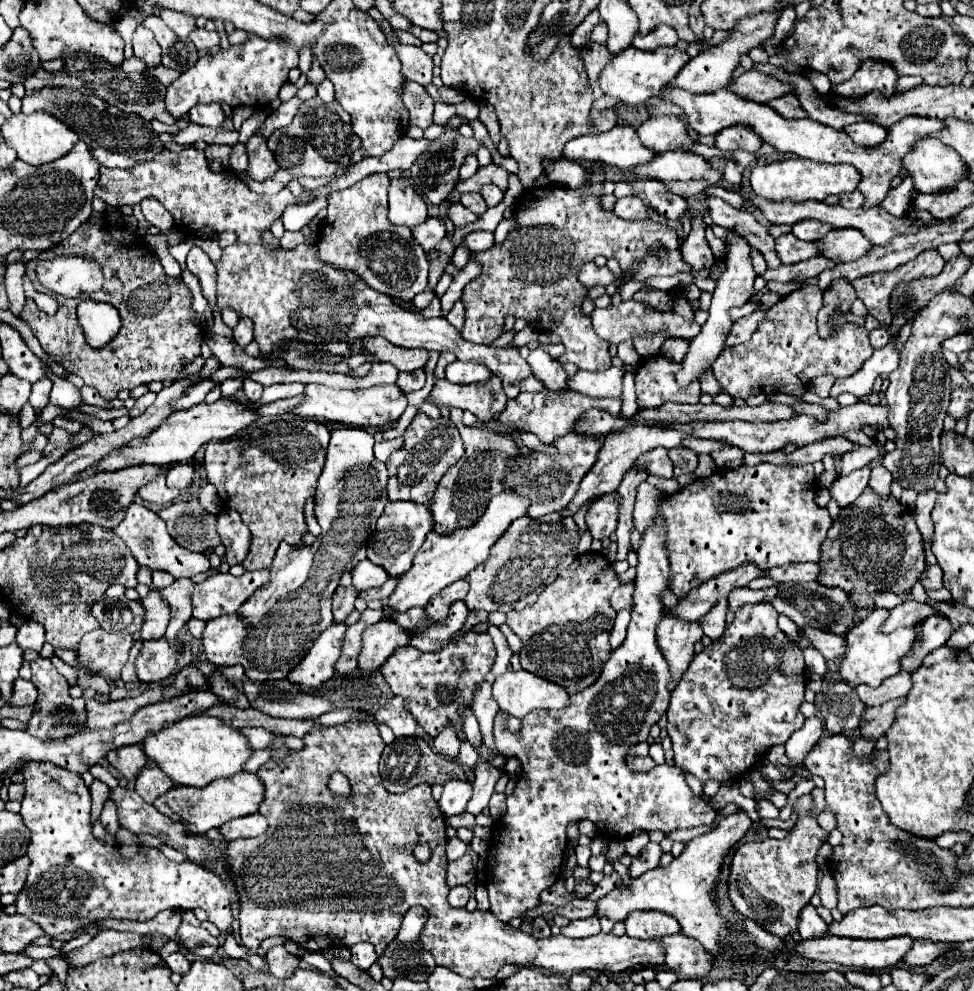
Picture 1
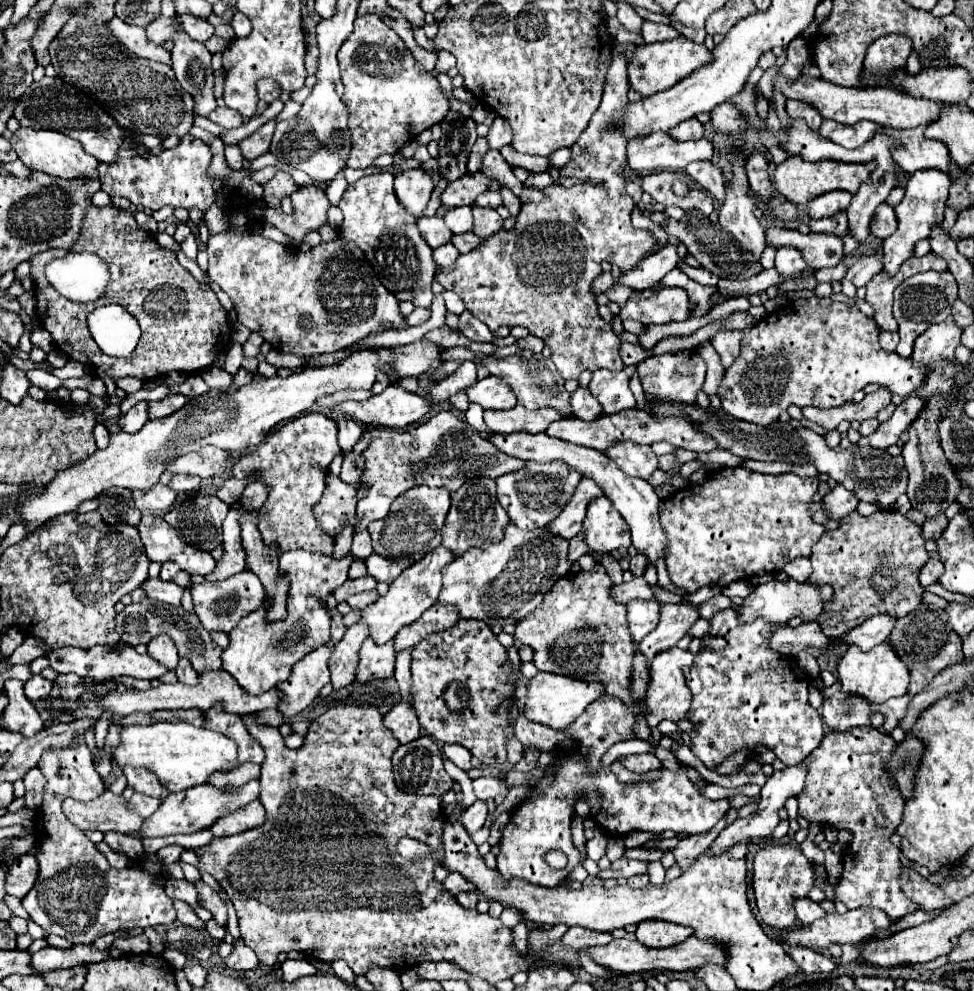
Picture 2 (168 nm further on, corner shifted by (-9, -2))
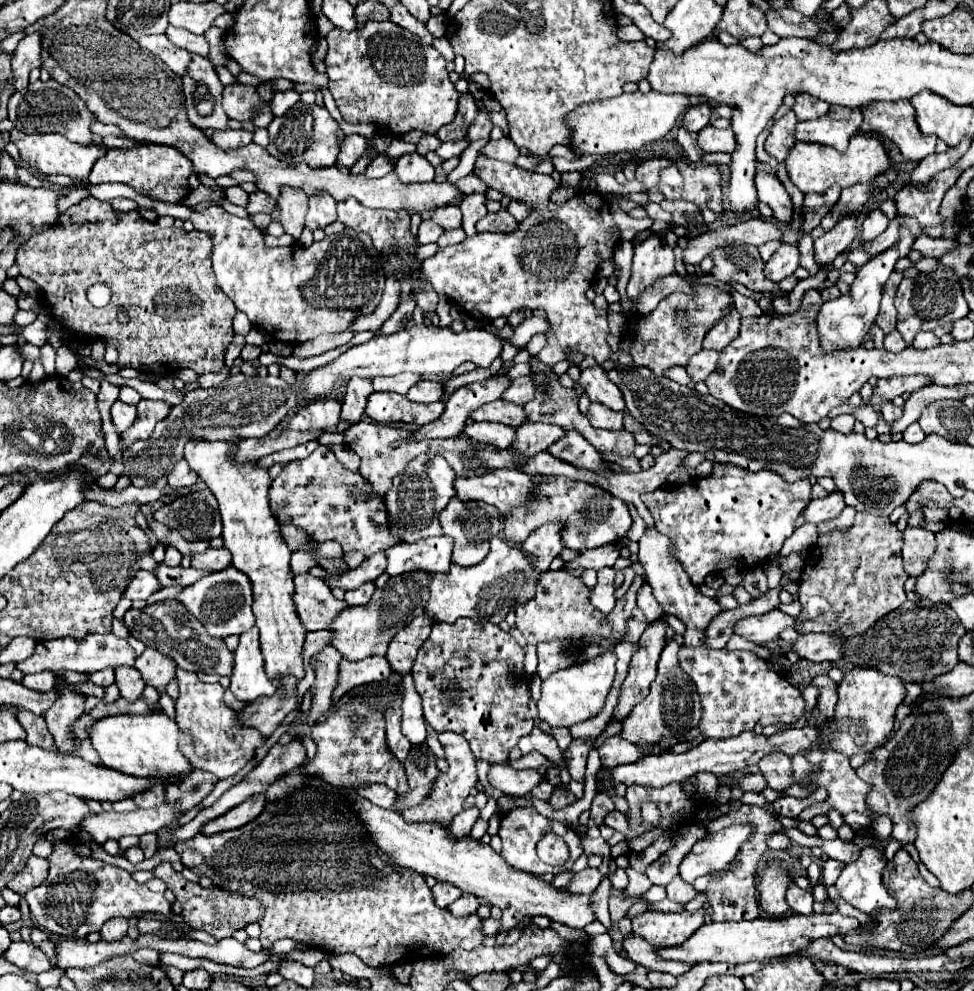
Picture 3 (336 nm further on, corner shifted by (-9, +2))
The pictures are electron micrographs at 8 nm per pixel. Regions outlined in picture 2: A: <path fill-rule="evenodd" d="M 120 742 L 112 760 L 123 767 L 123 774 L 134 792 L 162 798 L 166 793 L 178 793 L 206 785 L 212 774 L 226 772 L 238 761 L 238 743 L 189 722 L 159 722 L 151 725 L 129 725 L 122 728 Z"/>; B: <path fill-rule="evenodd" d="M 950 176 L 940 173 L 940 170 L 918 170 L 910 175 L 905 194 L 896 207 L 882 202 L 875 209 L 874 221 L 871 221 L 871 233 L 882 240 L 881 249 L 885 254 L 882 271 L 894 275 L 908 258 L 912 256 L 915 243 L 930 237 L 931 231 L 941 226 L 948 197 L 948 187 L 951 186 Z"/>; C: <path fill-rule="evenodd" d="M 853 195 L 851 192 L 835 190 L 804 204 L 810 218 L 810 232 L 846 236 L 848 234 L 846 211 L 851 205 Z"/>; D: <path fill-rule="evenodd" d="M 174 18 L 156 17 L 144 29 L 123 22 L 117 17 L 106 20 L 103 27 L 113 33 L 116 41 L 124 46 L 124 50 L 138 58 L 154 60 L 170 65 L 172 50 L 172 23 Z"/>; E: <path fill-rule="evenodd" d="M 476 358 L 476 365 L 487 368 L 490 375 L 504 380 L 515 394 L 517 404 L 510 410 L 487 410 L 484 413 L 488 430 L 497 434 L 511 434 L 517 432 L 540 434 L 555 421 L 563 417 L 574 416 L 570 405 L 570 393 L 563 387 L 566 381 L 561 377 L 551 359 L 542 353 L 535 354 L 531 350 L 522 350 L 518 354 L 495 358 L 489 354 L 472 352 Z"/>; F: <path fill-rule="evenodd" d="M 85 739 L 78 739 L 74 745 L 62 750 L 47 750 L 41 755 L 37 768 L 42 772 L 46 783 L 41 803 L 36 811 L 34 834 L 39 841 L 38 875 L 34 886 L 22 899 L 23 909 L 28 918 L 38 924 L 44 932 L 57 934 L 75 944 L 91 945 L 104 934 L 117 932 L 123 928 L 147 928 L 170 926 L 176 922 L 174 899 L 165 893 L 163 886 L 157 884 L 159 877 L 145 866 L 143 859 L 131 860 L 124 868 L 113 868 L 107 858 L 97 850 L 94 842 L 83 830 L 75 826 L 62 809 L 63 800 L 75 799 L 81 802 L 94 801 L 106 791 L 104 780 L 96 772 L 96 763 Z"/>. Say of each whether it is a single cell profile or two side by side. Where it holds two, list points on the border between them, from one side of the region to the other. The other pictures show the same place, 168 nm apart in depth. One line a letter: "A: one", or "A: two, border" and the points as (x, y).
A: two, border (121, 766), (126, 763), (143, 765), (154, 773), (160, 784), (167, 791)
B: two, border (896, 207), (897, 227), (882, 240)
C: two, border (845, 211), (827, 216), (810, 219)
D: two, border (144, 29), (143, 33), (153, 44), (160, 45), (169, 51)
E: two, border (517, 404), (519, 403), (527, 409), (552, 406), (564, 416)
F: one

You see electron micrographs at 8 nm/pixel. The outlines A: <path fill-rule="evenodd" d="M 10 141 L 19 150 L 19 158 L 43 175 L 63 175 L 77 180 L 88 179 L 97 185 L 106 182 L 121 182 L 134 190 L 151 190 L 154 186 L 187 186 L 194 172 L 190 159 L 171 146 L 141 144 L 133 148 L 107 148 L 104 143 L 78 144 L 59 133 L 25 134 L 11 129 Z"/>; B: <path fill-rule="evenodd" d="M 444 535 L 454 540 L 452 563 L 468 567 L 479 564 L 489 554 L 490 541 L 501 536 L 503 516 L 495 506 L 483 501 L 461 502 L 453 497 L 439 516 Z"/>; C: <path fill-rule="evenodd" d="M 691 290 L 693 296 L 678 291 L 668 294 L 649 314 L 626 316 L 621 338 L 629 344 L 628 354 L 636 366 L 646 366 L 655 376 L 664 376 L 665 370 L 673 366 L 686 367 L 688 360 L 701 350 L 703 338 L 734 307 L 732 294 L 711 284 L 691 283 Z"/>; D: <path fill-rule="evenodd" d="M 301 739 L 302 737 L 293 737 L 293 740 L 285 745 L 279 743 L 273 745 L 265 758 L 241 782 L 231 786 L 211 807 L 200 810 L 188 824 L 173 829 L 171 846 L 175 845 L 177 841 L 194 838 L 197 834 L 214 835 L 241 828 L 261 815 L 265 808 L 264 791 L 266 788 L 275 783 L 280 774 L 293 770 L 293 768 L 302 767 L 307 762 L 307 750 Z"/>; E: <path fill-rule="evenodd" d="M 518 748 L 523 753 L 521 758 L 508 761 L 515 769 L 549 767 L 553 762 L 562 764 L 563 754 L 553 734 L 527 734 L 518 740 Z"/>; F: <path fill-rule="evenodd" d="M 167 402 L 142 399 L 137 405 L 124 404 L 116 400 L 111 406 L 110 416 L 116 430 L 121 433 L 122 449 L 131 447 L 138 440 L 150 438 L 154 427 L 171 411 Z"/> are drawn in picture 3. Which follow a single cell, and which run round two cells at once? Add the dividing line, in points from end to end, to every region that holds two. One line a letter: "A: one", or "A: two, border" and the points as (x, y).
A: two, border (110, 149), (92, 166), (88, 178)
B: one
C: one
D: two, border (263, 795), (254, 794), (231, 807), (225, 813), (208, 820), (198, 830), (200, 833)
E: two, border (523, 755), (528, 751), (535, 750), (542, 753), (550, 762)
F: two, border (136, 405), (136, 418), (134, 422), (121, 433)

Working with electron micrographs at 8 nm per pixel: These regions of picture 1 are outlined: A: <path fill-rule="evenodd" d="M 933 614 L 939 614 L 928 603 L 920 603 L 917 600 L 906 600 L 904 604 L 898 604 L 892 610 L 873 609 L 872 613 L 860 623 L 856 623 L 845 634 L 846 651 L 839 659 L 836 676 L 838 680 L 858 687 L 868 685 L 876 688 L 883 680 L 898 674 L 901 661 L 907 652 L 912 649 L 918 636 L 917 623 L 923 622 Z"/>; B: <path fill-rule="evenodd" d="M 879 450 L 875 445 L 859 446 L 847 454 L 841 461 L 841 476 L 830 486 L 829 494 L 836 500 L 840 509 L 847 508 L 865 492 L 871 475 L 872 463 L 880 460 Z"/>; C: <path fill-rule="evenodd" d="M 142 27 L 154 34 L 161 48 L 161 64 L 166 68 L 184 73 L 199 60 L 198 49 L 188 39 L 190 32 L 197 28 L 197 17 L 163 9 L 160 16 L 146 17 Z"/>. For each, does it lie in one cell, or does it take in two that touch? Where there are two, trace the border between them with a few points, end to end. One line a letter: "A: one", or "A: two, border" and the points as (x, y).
A: two, border (889, 611), (881, 624), (880, 630), (882, 632), (890, 632), (902, 626), (915, 627)
B: two, border (869, 466), (859, 467), (846, 475), (841, 475)
C: two, border (160, 16), (163, 22), (175, 34), (187, 39)

